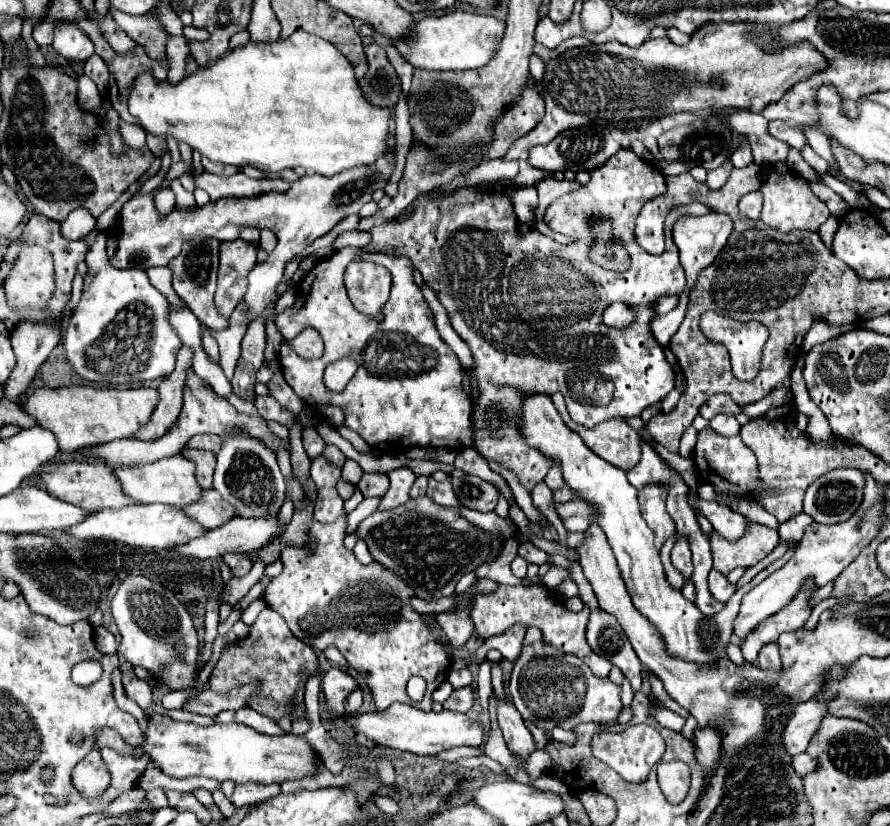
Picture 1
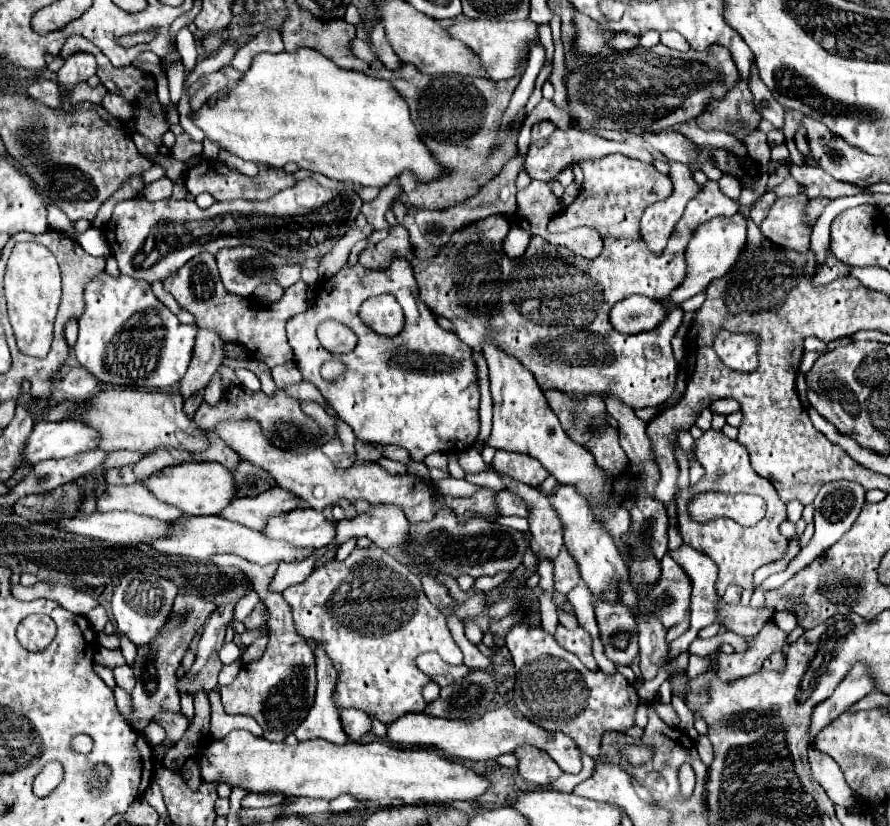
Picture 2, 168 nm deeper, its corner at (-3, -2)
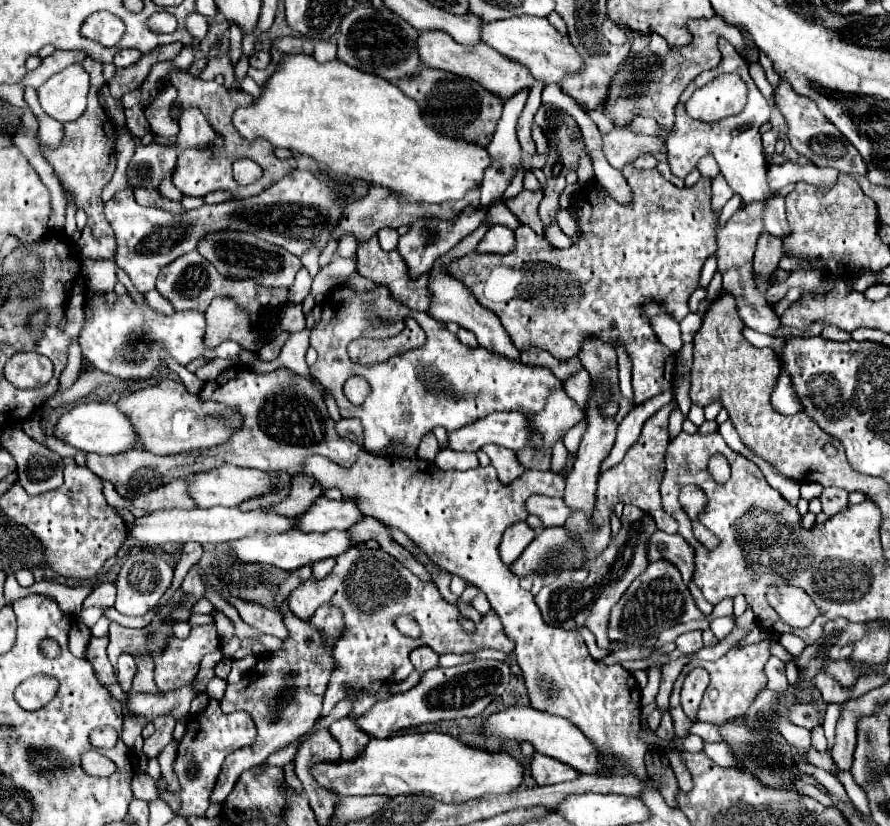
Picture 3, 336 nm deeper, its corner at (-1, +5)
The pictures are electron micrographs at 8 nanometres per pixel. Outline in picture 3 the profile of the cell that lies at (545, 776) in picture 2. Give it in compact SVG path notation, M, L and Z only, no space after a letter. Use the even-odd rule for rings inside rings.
M532 755L530 773L538 785L554 785L554 783L562 783L562 781L572 781L580 775L570 765L566 765L558 759L546 757L546 755Z

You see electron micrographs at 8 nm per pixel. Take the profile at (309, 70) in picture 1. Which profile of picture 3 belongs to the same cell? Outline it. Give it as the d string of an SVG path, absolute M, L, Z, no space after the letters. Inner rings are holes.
M306 53L284 55L272 77L262 87L260 97L246 107L238 107L232 115L232 123L248 141L266 139L272 147L284 147L296 155L308 155L334 173L388 187L404 201L442 203L462 199L468 189L482 181L482 173L490 165L484 147L438 135L432 127L428 127L422 121L420 107L414 99L404 95L394 83L378 75L358 71L338 59L318 63L314 55Z

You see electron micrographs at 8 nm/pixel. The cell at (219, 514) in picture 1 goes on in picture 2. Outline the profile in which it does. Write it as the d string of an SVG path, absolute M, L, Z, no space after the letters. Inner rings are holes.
M274 486L272 490L266 490L264 494L258 494L258 496L232 500L220 516L254 530L264 530L270 516L288 514L296 510L298 504L300 504L300 498L296 498L296 494L280 486Z

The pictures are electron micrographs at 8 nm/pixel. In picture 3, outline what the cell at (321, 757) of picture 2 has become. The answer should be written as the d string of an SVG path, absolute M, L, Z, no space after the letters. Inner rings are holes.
M410 733L370 739L350 761L316 763L310 775L336 795L428 795L440 803L464 803L486 793L510 793L522 783L520 763L506 753L488 753L462 745L442 733Z

